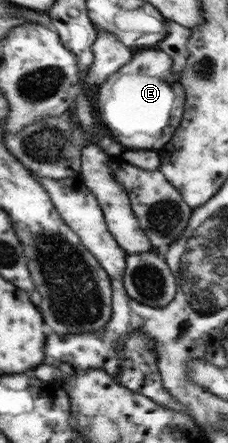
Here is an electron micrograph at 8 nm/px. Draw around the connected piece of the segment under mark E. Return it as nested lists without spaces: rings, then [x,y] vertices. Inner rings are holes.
[[[137,50],[130,62],[103,83],[103,92],[99,92],[99,112],[96,112],[94,90],[91,104],[94,116],[106,132],[111,132],[111,138],[119,142],[113,144],[113,148],[158,152],[169,142],[173,130],[181,122],[184,103],[183,87],[172,72],[172,65],[170,56],[161,50]]]

